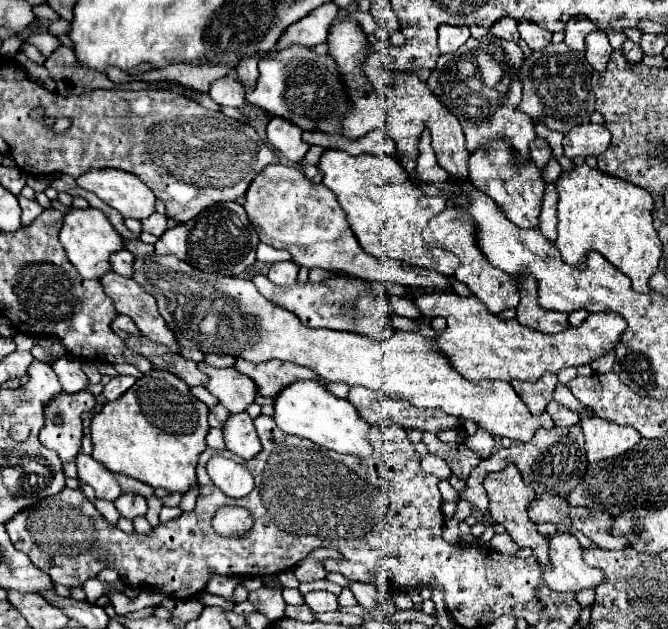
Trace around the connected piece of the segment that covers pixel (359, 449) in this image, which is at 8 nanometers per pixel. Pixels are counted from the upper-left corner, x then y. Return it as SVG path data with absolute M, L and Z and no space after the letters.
M298 379L284 387L274 399L274 421L284 433L310 439L316 445L322 445L336 453L372 457L376 445L382 443L378 429L372 429L364 419L358 417L356 409L346 399L330 395L326 387L316 379Z

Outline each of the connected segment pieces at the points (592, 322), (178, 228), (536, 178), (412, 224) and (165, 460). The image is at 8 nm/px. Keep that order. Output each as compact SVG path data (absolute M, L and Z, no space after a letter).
M434 291L412 297L412 303L418 307L420 317L416 321L430 321L434 317L446 319L446 329L436 331L438 335L430 343L444 353L452 367L466 377L468 381L482 379L500 379L500 381L538 381L544 371L558 373L564 367L588 365L602 353L614 349L620 333L626 329L624 317L616 313L590 313L580 327L568 327L560 333L548 335L538 329L528 329L516 319L500 319L492 315L476 301L476 297L460 297L452 291Z
M214 203L208 209L200 211L192 221L178 223L172 229L168 229L154 243L154 247L158 255L172 253L188 261L196 269L234 277L254 263L258 241L260 239L240 203Z
M496 139L490 141L488 145L478 147L474 153L470 153L468 159L468 177L470 181L480 187L488 197L492 197L500 209L508 215L510 221L514 221L518 227L528 229L528 227L538 227L538 215L542 209L542 195L544 195L544 179L540 169L528 159L526 163L516 163L518 151L512 149L510 141L506 139Z
M328 149L320 155L316 169L322 173L322 185L326 185L338 197L338 203L346 211L350 229L354 231L358 243L362 245L362 249L368 255L374 255L378 259L400 259L400 261L410 263L410 265L436 269L444 275L452 275L456 271L456 267L458 267L456 255L442 251L442 249L434 249L434 247L426 245L426 241L422 239L424 225L428 225L428 219L432 219L434 215L438 215L440 211L446 209L446 201L442 197L424 197L420 193L420 189L416 189L416 185L410 183L406 169L394 157L372 155L372 153L348 155L346 151Z
M152 369L150 373L140 377L122 397L118 397L116 401L108 401L102 407L102 411L94 413L90 423L92 457L102 465L106 465L110 471L134 477L142 483L148 483L154 489L164 487L172 493L174 491L186 493L188 487L196 483L196 461L198 455L206 449L204 439L210 429L206 415L208 415L208 407L190 393L184 381L180 381L176 375L168 371Z

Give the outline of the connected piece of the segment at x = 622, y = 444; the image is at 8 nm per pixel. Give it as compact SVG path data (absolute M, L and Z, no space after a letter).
M584 417L580 427L586 437L586 457L590 463L620 457L642 439L636 429L616 425L600 417Z

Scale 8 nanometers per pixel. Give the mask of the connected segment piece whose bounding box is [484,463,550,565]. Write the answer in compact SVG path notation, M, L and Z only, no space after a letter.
M510 463L506 469L498 471L498 473L490 473L486 479L484 479L484 489L488 493L488 499L490 499L490 513L492 517L504 525L504 529L510 533L510 537L520 545L520 547L530 547L534 551L534 557L542 563L542 565L550 565L548 561L548 541L544 535L540 535L536 531L536 525L530 521L528 517L528 501L534 497L534 491L532 487L524 485L524 479L522 479L522 473L518 471L518 467L514 463Z

